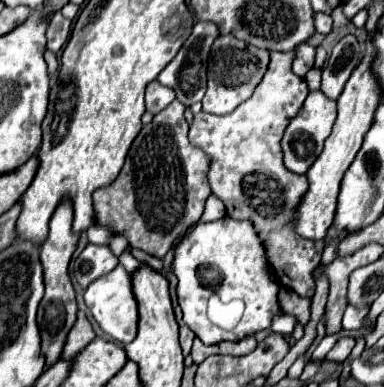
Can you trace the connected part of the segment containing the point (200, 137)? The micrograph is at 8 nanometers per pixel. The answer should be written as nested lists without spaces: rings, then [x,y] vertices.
[[[296,50],[292,52],[270,52],[270,66],[262,82],[256,86],[254,94],[242,102],[234,112],[226,116],[216,116],[216,114],[204,114],[198,112],[190,124],[190,140],[208,156],[212,158],[208,180],[214,196],[218,196],[224,206],[226,214],[232,218],[240,220],[252,220],[256,226],[258,236],[264,240],[266,252],[270,256],[270,264],[276,272],[276,278],[280,280],[282,286],[294,290],[298,296],[314,296],[314,270],[320,264],[320,254],[324,248],[324,240],[308,240],[296,234],[296,222],[294,214],[296,208],[302,202],[302,196],[308,190],[308,180],[304,176],[296,176],[294,172],[288,172],[282,164],[282,148],[280,140],[284,136],[286,126],[290,120],[300,112],[306,96],[308,96],[308,86],[302,78],[298,78],[292,72],[292,62],[294,62]]]

